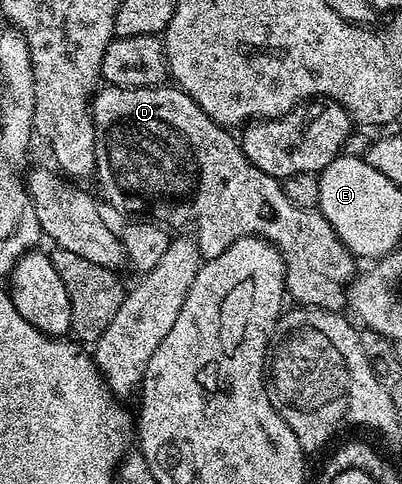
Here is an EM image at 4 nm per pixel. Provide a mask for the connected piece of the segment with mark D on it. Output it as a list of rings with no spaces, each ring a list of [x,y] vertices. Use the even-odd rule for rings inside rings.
[[[175,84],[146,88],[105,85],[97,89],[90,105],[96,129],[95,177],[100,178],[100,186],[114,209],[136,216],[143,206],[148,206],[152,213],[149,215],[173,231],[180,232],[183,226],[193,226],[200,257],[204,260],[222,256],[234,240],[265,238],[278,248],[282,256],[286,294],[291,301],[292,298],[296,301],[293,303],[313,310],[340,312],[345,309],[346,291],[357,277],[357,259],[352,251],[336,235],[319,209],[307,210],[290,204],[284,195],[281,179],[266,176],[262,168],[254,168],[242,152],[237,135],[202,112],[186,91]]]

